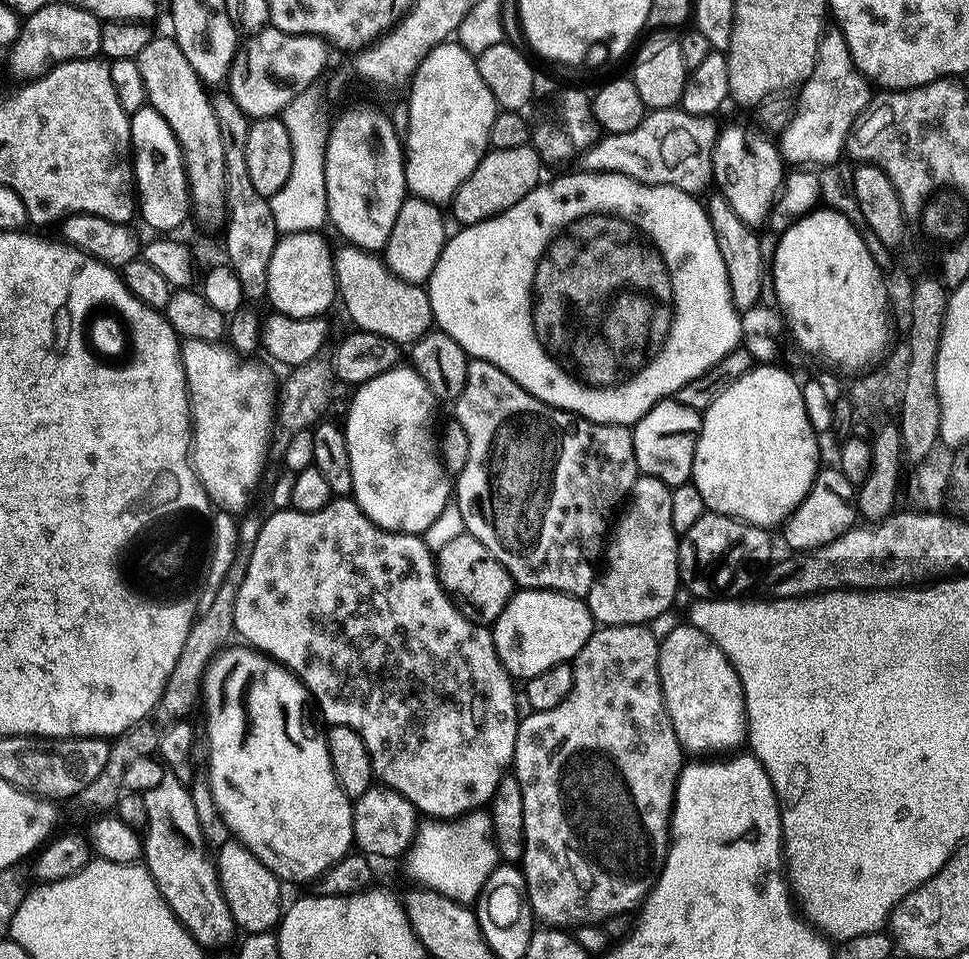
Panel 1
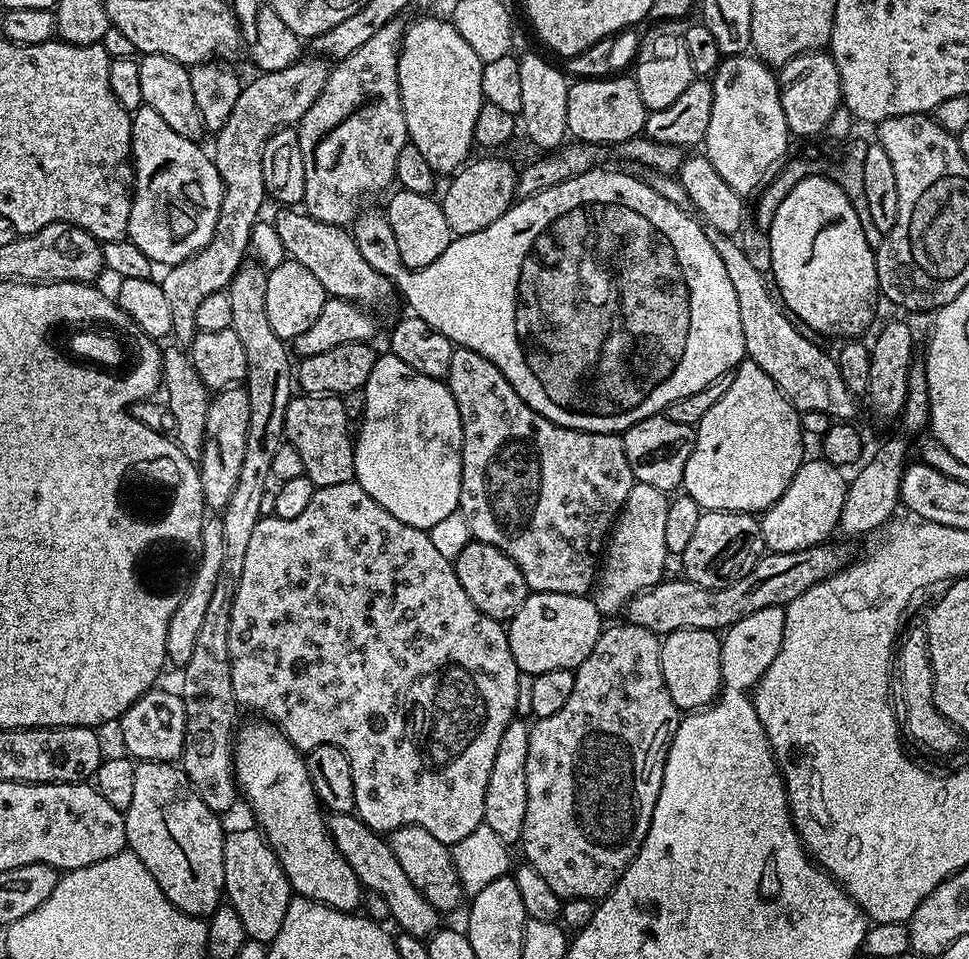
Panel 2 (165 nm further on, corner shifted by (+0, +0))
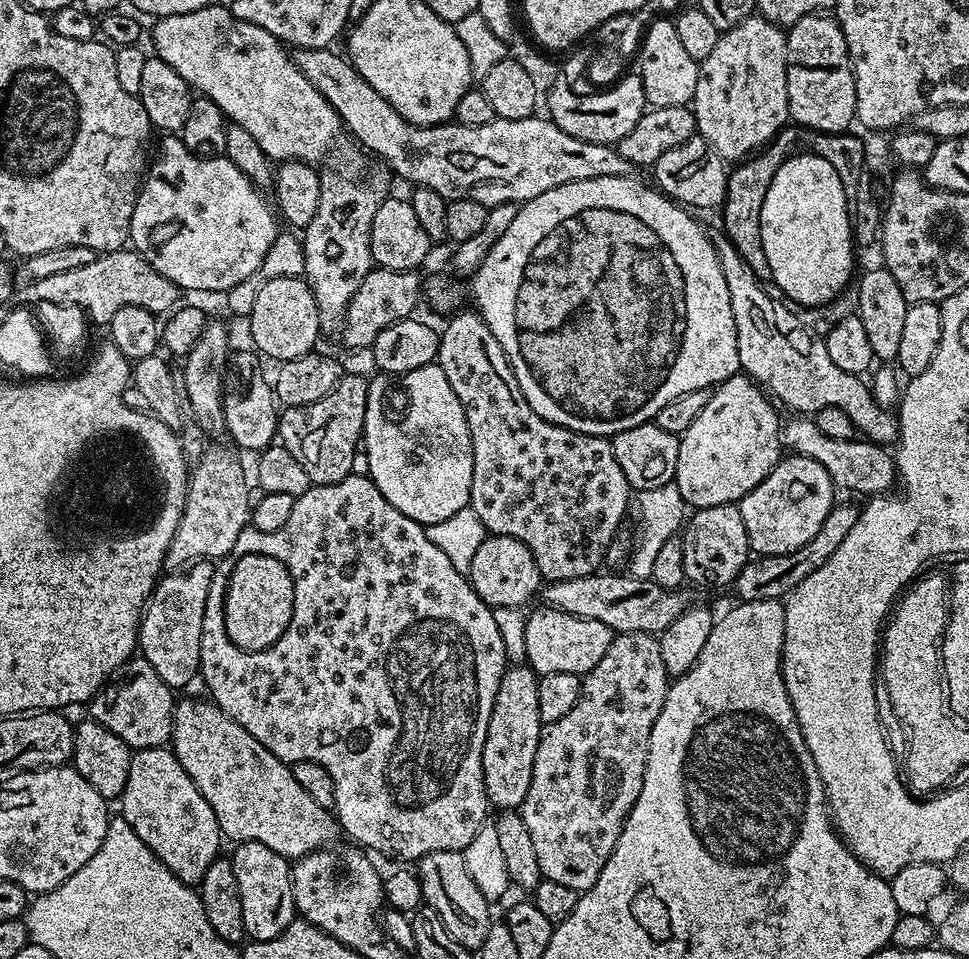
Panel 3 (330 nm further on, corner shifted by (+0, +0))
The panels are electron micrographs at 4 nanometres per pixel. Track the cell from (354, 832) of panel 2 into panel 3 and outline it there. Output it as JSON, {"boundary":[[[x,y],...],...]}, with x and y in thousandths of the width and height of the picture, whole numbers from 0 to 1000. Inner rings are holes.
{"boundary":[[[189,730],[182,736],[178,746],[178,770],[175,779],[182,785],[184,795],[192,803],[192,807],[204,820],[208,832],[217,836],[217,845],[221,845],[221,853],[225,857],[228,869],[239,878],[270,878],[270,882],[279,882],[283,891],[291,891],[299,899],[310,894],[327,888],[348,879],[347,871],[353,864],[344,848],[337,843],[328,840],[312,820],[303,812],[300,800],[288,792],[283,785],[275,782],[270,774],[266,774],[246,753],[241,753],[222,734],[211,730]]]}

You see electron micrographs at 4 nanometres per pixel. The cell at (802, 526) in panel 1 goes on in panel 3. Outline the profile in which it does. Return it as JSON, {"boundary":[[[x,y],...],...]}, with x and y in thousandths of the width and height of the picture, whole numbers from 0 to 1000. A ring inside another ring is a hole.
{"boundary":[[[810,474],[799,490],[762,523],[766,544],[770,544],[773,572],[785,580],[806,580],[832,569],[832,565],[844,557],[848,544],[852,544],[852,536],[857,536],[861,525],[859,513],[857,494],[852,494],[840,478]]]}

